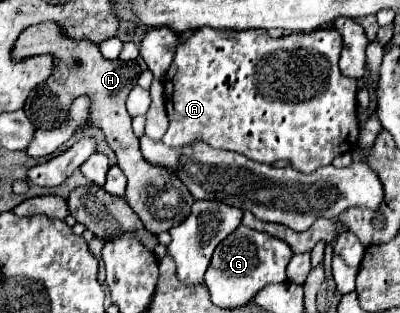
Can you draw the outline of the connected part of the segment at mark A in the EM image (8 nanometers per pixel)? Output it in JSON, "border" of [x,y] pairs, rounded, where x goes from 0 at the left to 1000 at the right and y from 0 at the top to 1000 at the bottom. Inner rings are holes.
{"border":[[[498,89],[473,128],[448,134],[443,147],[443,173],[438,192],[413,243],[413,339],[418,339],[418,371],[423,371],[423,409],[408,435],[408,460],[428,466],[428,473],[458,473],[458,466],[478,466],[488,454],[513,454],[528,473],[553,473],[553,479],[583,479],[598,486],[628,511],[658,518],[658,524],[683,524],[693,511],[723,511],[728,530],[758,556],[778,556],[808,530],[823,530],[843,498],[863,492],[863,486],[883,486],[893,473],[898,454],[898,383],[893,383],[893,256],[858,243],[848,211],[843,211],[843,185],[853,173],[858,153],[858,128],[853,109],[838,89],[798,89],[783,102],[743,102],[743,109],[723,109],[723,115],[703,115],[693,128],[673,121],[663,109],[663,96],[538,96],[538,89]]]}

